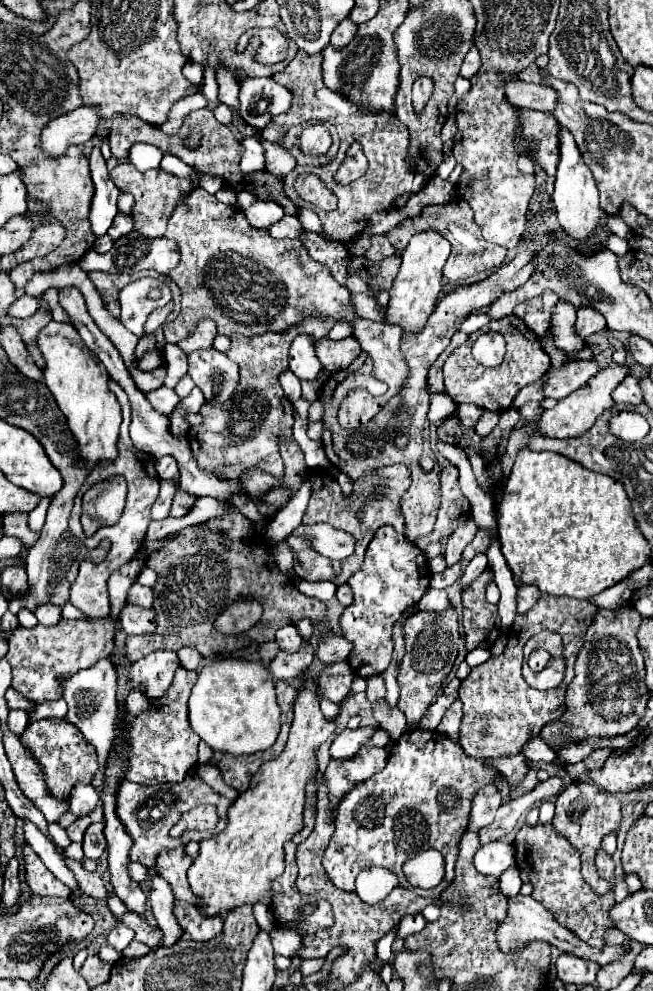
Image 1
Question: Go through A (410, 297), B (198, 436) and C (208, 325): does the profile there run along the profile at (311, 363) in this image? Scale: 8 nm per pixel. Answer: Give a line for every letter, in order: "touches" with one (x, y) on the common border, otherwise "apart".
A: apart
B: touches (292, 342)
C: apart

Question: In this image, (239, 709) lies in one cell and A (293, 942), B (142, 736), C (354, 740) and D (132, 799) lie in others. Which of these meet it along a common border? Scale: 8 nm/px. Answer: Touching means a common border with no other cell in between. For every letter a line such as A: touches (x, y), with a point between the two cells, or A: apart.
A: apart
B: touches (187, 710)
C: apart
D: apart

